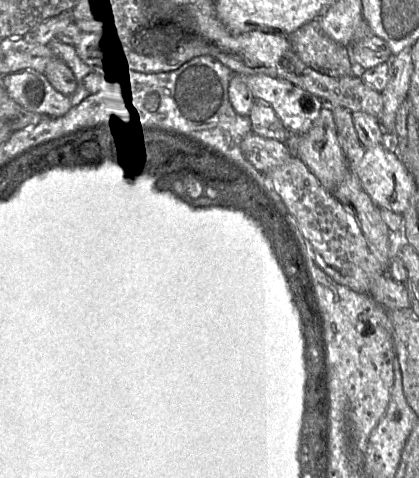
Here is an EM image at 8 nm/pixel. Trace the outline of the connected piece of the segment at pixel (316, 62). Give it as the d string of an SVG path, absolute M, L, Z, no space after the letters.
M316 21L302 25L288 37L297 56L313 70L332 77L360 76L361 72L357 70L357 67L350 59L349 47L336 42L328 36Z

